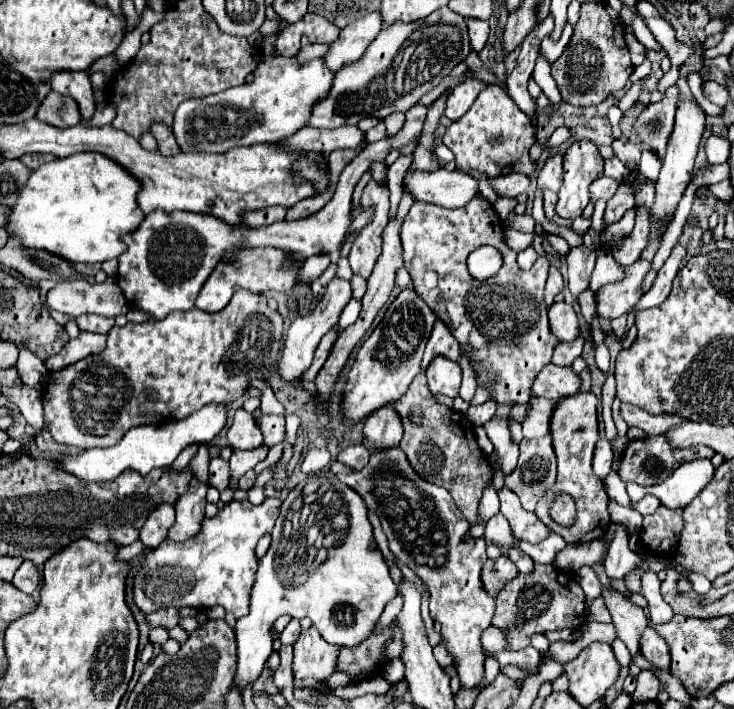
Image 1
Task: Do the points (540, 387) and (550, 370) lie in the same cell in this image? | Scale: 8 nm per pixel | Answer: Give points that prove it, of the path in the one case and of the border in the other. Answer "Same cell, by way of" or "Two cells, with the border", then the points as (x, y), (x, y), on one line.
Same cell, by way of (544, 379)

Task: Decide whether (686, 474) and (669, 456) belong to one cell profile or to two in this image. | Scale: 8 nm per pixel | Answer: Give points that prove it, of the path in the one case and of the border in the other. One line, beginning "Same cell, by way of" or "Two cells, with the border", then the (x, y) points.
Two cells, with the border (626, 482), (635, 482), (645, 487), (661, 484), (673, 474), (675, 469), (679, 468), (681, 463), (700, 458), (711, 460)

